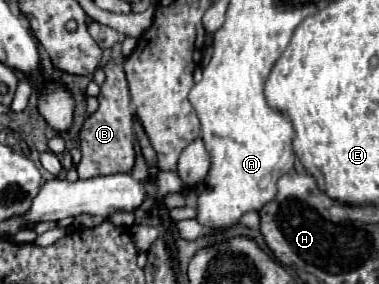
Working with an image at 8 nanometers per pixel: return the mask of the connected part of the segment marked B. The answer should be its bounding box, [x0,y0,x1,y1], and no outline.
[78,61,136,175]

